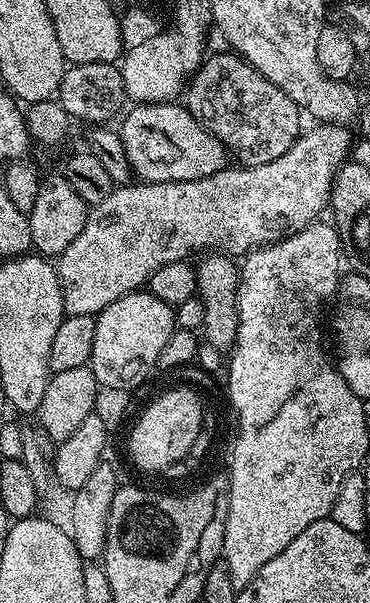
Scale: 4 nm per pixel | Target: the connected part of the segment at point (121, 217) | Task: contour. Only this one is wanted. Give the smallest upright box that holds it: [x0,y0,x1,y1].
[55,123,351,317]

